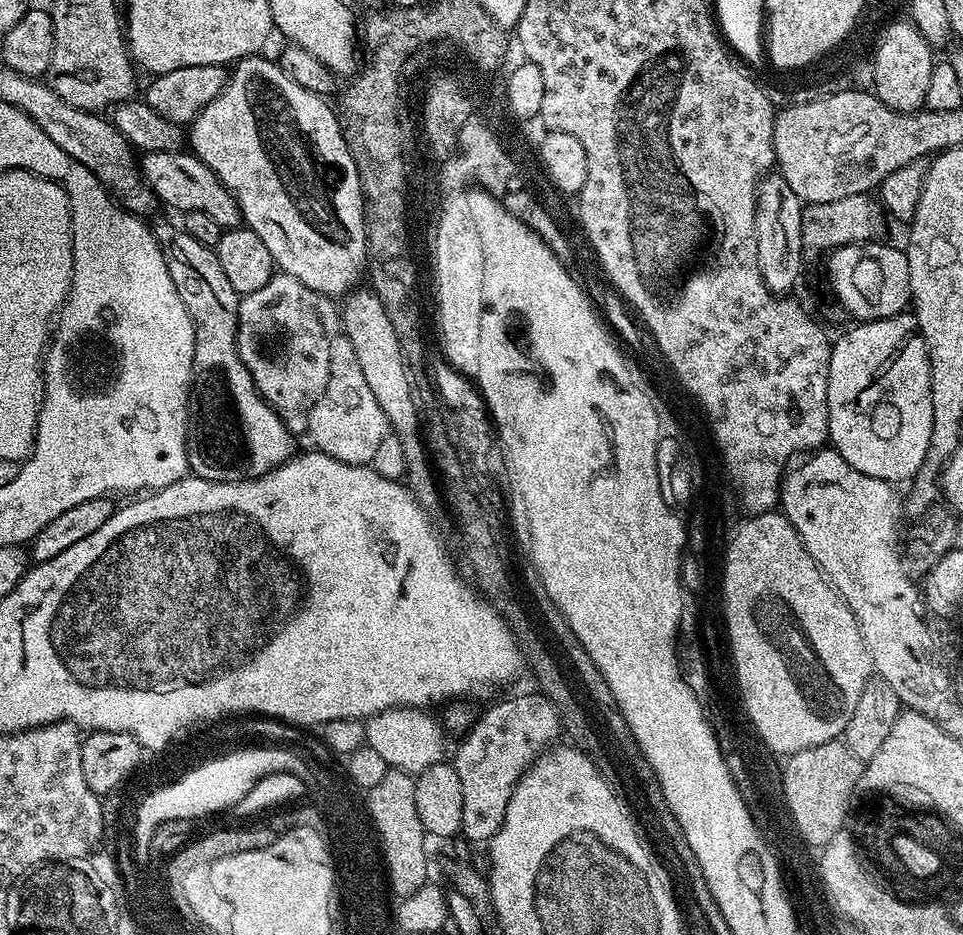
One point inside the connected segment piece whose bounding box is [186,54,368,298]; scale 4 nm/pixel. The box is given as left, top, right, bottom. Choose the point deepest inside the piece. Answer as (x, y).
(278, 148)

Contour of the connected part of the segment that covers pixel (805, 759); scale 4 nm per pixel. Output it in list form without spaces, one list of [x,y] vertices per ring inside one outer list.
[[[840,738],[821,744],[811,752],[800,753],[800,756],[792,760],[792,764],[788,765],[788,798],[791,800],[796,820],[799,821],[800,828],[803,828],[804,836],[819,843],[827,840],[840,827],[848,793],[852,784],[860,777],[861,771],[862,761]]]

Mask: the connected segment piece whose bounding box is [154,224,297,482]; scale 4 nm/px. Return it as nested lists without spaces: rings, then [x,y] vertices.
[[[168,224],[155,225],[154,231],[164,255],[166,270],[170,270],[170,282],[174,282],[178,298],[182,298],[182,306],[186,306],[194,326],[194,362],[190,389],[194,407],[188,417],[188,467],[191,475],[218,482],[258,478],[292,459],[297,451],[297,437],[261,396],[236,349],[236,327],[242,297],[234,290],[234,286],[230,286],[222,270],[222,262],[218,262],[216,257],[215,248],[202,246],[202,242],[190,238],[190,234],[177,229],[175,232]]]

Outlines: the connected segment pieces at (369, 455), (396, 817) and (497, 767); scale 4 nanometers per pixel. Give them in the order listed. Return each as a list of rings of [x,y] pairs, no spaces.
[[[337,334],[334,342],[330,342],[330,378],[322,398],[318,398],[310,410],[307,435],[312,436],[316,443],[313,445],[330,458],[365,466],[371,465],[382,438],[390,435],[386,414],[378,406],[378,398],[374,398],[370,386],[366,386],[366,377],[362,374],[362,366],[358,366],[354,346],[350,346],[348,337],[343,334]]]
[[[389,770],[380,782],[366,792],[368,819],[376,828],[386,869],[387,887],[396,898],[413,896],[423,884],[429,883],[428,852],[424,849],[426,833],[418,818],[418,806],[414,802],[413,773]]]
[[[536,690],[521,696],[508,696],[492,704],[463,733],[456,757],[450,760],[462,782],[462,826],[460,832],[468,840],[491,841],[506,818],[506,806],[516,784],[531,768],[540,753],[553,747],[559,716],[546,697]]]

